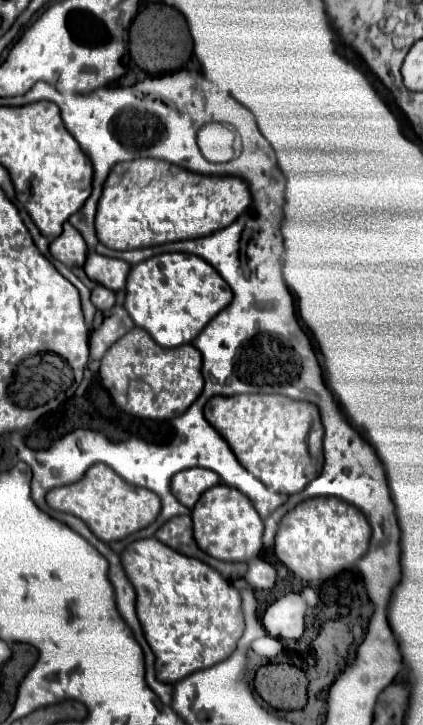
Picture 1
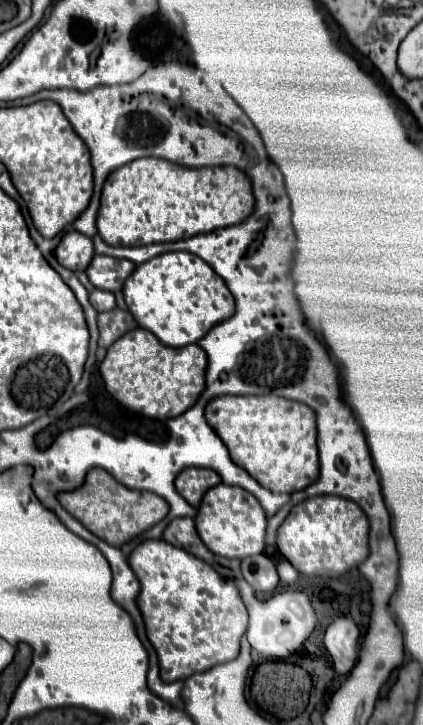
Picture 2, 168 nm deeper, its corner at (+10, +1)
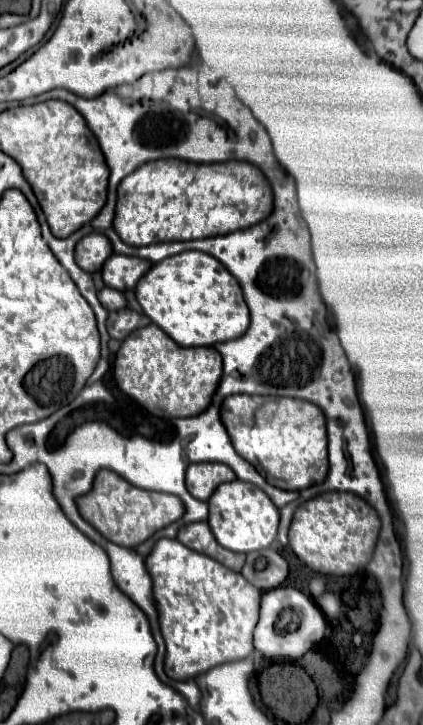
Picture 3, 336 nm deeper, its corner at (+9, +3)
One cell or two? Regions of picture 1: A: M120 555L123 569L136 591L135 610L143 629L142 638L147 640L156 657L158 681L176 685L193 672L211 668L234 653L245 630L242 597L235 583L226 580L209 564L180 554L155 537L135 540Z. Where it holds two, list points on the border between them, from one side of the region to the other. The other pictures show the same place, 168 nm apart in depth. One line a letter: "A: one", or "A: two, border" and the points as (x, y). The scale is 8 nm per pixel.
A: one

